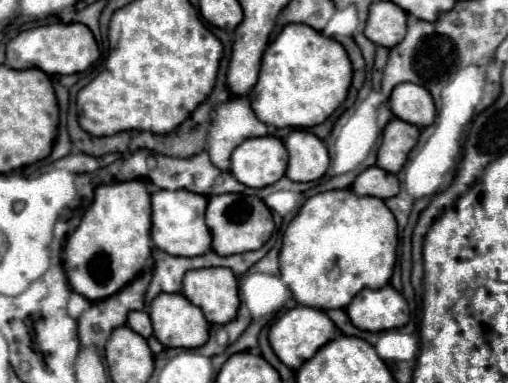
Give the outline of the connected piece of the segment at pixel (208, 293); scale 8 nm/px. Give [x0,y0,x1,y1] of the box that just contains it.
[182,267,238,325]

